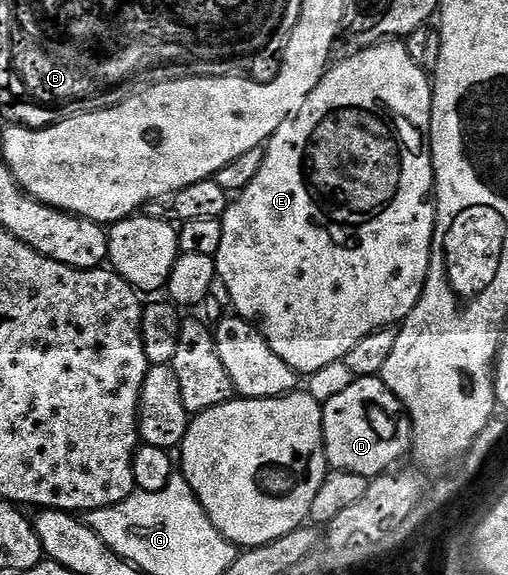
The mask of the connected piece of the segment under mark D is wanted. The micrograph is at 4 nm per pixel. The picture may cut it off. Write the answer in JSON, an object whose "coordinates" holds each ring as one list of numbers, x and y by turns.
{"coordinates":[[371,375,365,379,353,378,349,387,341,389,337,395,323,400,324,409,324,455,332,471,358,473,369,481,377,475,391,472,392,467,403,455,412,449,412,423,408,413,398,401,398,397,384,384,383,378]]}

